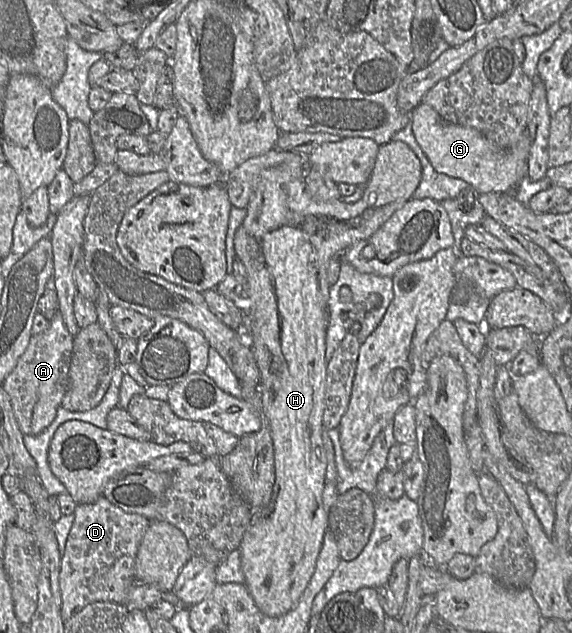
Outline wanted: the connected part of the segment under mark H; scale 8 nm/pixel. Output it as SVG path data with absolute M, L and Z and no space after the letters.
M391 140L380 145L372 174L365 185L362 198L356 203L345 203L343 200L318 201L311 197L304 182L306 167L280 165L261 173L256 188L247 205L246 216L234 235L234 249L238 258L246 268L247 282L245 296L247 296L247 311L249 316L249 333L252 335L252 350L261 373L259 385L260 398L268 421L269 432L274 446L275 483L272 499L266 507L251 507L250 523L244 537L240 542L242 554L242 570L246 583L254 602L260 611L269 617L280 617L291 611L299 602L302 594L308 586L316 568L316 562L322 548L324 535L329 529L329 510L323 504L323 491L327 482L327 453L323 439L325 431L323 426L323 413L325 408L326 389L326 333L327 333L327 303L329 299L329 288L327 268L330 260L338 257L342 252L359 241L372 236L399 208L412 198L418 187L422 169L421 163L409 146L401 141Z

